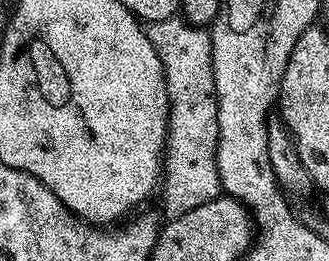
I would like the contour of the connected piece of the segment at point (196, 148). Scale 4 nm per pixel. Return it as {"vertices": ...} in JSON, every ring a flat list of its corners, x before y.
{"vertices":[[180,16,149,23,147,36,152,42,157,56,165,68,165,84,168,86,170,118,166,135,166,155,163,157,163,179,160,197,164,216,174,219,212,202,223,191,220,174,216,166,216,146,218,145,218,99,212,70,212,42,206,28,195,28]]}

